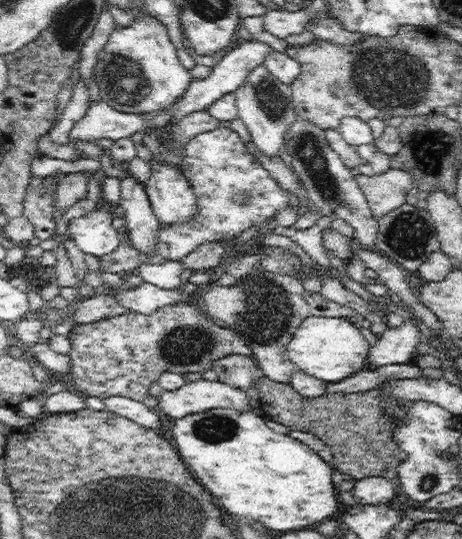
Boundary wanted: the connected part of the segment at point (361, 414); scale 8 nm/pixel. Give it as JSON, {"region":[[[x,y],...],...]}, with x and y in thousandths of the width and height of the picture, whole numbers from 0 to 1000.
{"region":[[[582,699],[556,707],[565,748],[576,777],[600,781],[630,798],[658,800],[695,813],[721,839],[714,857],[721,870],[751,878],[773,892],[792,885],[861,885],[861,866],[881,852],[881,839],[864,831],[855,796],[881,785],[883,755],[877,742],[829,727],[825,718],[788,727],[738,731],[706,725],[686,737],[652,733],[623,709],[597,709]]]}

